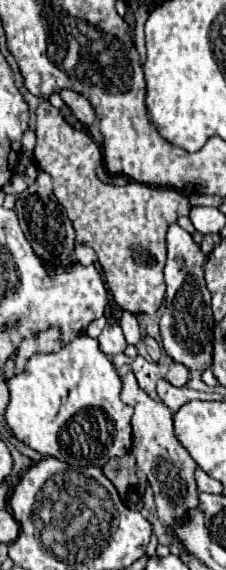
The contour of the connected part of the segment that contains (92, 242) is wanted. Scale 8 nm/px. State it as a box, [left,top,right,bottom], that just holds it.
[34,102,190,314]

